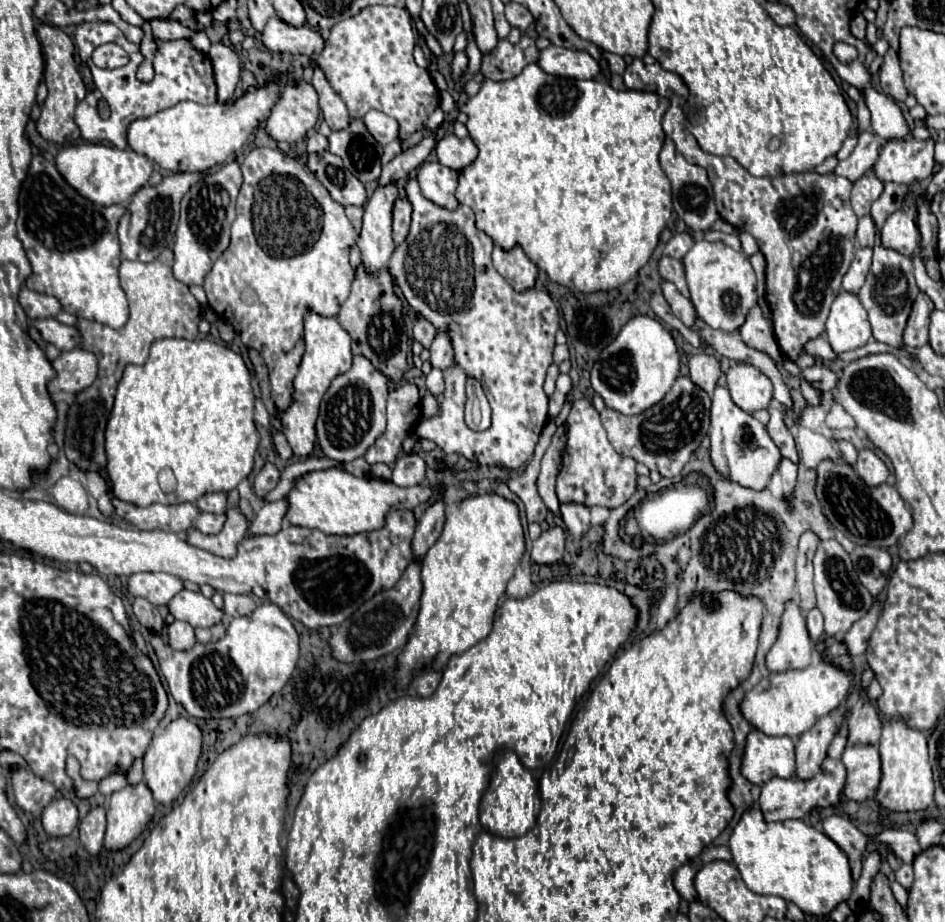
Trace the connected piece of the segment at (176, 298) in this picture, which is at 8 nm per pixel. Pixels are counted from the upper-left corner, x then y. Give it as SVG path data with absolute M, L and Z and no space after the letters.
M164 248L162 254L152 262L122 260L120 284L122 290L128 294L130 302L130 318L122 328L114 330L98 322L86 322L84 318L78 322L82 348L98 356L98 378L90 388L82 390L70 406L64 450L68 460L84 472L104 472L106 468L104 428L114 404L116 386L122 378L122 370L126 368L126 364L144 364L148 360L148 350L152 342L160 338L198 338L198 324L202 320L200 304L192 296L188 286L184 286L172 276L172 262L174 254L170 248Z

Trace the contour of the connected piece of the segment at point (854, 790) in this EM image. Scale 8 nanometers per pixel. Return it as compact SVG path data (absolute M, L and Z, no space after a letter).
M874 744L848 746L842 754L842 762L848 770L844 796L850 800L874 800L880 786L880 752Z

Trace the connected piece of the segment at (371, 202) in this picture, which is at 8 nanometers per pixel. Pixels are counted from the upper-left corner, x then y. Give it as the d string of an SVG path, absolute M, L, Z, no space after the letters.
M396 184L376 186L374 194L364 204L364 224L358 238L362 262L370 272L388 266L396 248L392 240L392 208L398 200Z

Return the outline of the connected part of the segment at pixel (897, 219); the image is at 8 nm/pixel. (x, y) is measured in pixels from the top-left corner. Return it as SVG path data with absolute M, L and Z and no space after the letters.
M902 210L894 212L886 220L880 234L882 234L882 244L886 248L892 248L904 256L912 256L918 248L920 232L918 232L914 220L908 214L904 214Z

